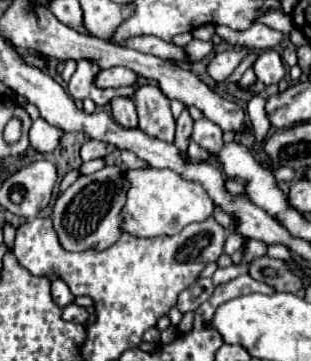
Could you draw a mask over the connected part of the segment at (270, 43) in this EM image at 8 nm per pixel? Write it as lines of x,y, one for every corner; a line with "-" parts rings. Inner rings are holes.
255,23
245,31
233,31
225,25
215,25
215,33
231,45
237,43
249,49
273,49
285,39
281,31
275,31
263,23

